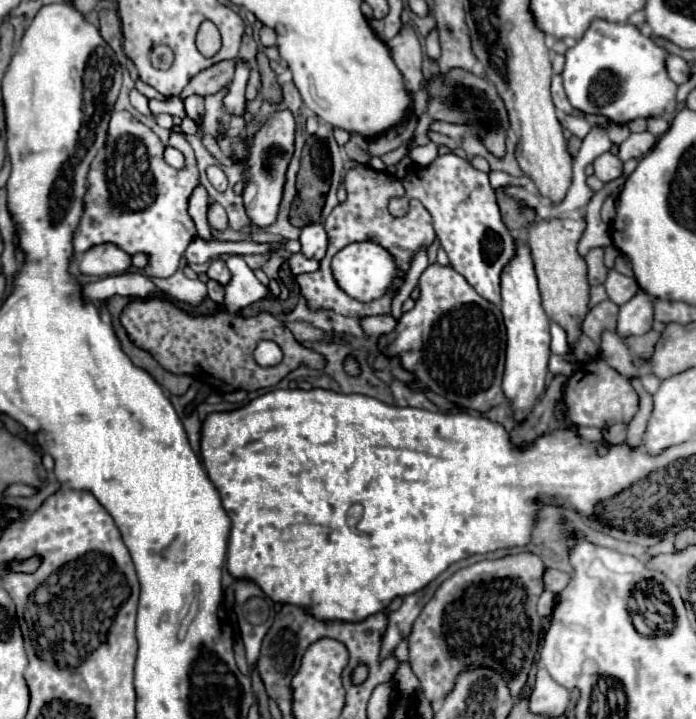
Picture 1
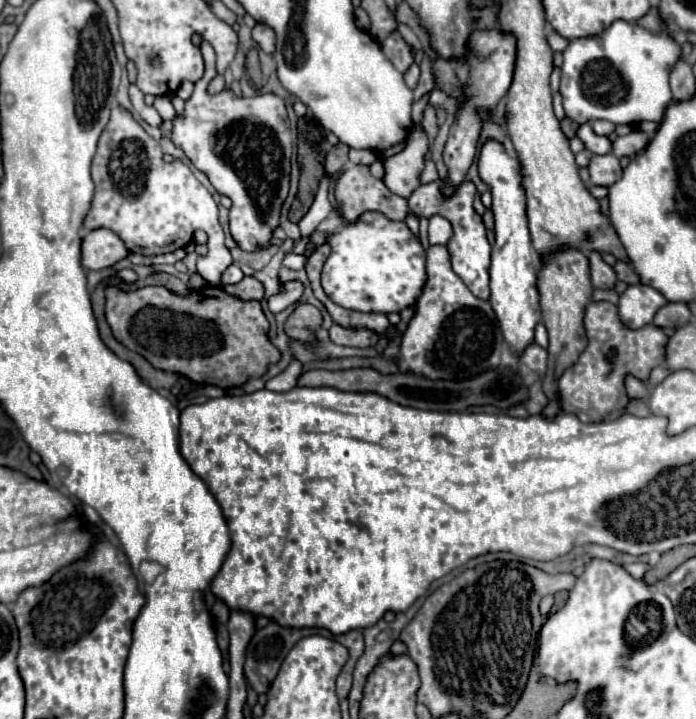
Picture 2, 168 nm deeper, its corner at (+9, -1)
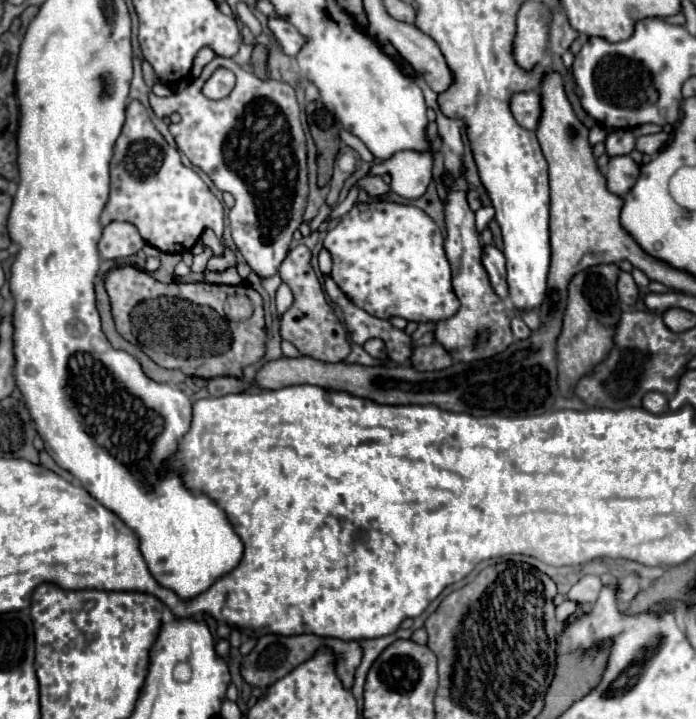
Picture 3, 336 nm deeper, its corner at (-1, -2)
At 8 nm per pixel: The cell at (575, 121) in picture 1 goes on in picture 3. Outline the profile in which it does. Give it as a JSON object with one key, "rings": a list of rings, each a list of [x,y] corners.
{"rings":[[[630,129],[612,131],[604,139],[604,147],[606,147],[606,153],[610,157],[614,157],[614,155],[628,155],[634,149],[634,143],[636,143],[636,139],[634,139]]]}

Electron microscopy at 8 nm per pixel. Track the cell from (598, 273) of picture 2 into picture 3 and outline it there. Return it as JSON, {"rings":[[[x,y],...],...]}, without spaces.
{"rings":[[[620,271],[616,289],[618,289],[618,297],[620,297],[620,301],[624,305],[634,305],[636,303],[636,299],[638,299],[638,287],[636,287],[636,283],[634,283],[630,273]]]}

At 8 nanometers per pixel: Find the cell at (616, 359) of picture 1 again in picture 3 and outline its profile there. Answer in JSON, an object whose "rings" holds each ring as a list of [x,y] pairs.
{"rings":[[[650,391],[642,397],[642,407],[650,413],[664,413],[668,411],[668,397],[656,391]]]}

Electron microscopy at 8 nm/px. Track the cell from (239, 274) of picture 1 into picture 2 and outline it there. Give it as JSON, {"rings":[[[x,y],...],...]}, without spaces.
{"rings":[[[122,106],[112,108],[110,122],[100,136],[98,152],[92,162],[92,180],[96,194],[84,220],[84,228],[110,228],[134,254],[156,256],[174,252],[190,244],[196,228],[208,234],[209,254],[197,259],[197,272],[208,284],[220,286],[222,272],[232,264],[230,250],[224,246],[224,232],[218,222],[218,204],[212,194],[194,178],[190,168],[180,160],[164,162],[160,144]]]}

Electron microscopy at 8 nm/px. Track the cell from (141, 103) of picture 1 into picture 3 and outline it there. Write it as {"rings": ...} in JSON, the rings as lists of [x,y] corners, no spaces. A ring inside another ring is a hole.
{"rings":[[[216,55],[202,69],[202,75],[182,93],[158,97],[150,91],[148,99],[156,115],[180,113],[182,121],[170,125],[178,149],[192,165],[200,167],[220,191],[228,191],[234,197],[236,205],[228,217],[238,251],[260,277],[274,275],[288,255],[294,231],[302,223],[308,197],[306,139],[294,89],[282,81],[262,81],[232,59]],[[218,67],[234,71],[236,87],[228,97],[212,101],[202,93],[202,85],[210,79],[212,69]]]}

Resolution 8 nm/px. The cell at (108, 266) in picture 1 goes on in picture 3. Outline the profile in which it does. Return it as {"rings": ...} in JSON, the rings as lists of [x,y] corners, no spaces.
{"rings":[[[112,221],[104,227],[102,239],[98,243],[102,259],[122,259],[138,253],[144,247],[144,239],[138,235],[136,227],[122,221]]]}

